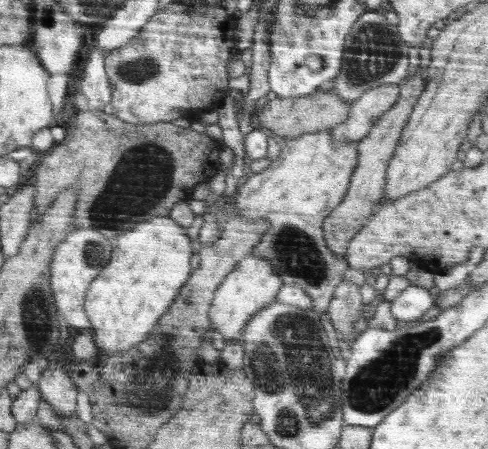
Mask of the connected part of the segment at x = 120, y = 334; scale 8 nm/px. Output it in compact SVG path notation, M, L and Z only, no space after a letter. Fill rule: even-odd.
M171 216L156 217L143 222L133 231L118 236L118 240L114 242L118 242L116 256L93 284L92 292L88 294L87 312L93 322L95 343L100 348L100 352L108 350L108 352L118 353L130 350L140 342L148 340L148 336L158 327L160 319L167 315L192 279L195 272L192 268L192 256L195 254L194 242L188 236L188 228Z

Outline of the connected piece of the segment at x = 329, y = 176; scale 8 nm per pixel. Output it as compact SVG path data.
M330 129L316 133L306 133L296 138L280 138L278 157L258 174L248 175L241 193L232 196L232 214L242 213L248 219L266 219L270 223L268 232L262 235L260 242L254 246L252 255L260 255L270 261L275 272L282 278L284 285L302 288L310 294L315 302L312 312L321 316L327 313L334 293L346 276L347 269L352 265L349 260L340 261L338 256L327 247L327 239L323 236L323 222L347 194L351 186L351 176L359 164L359 149L356 143L336 143Z

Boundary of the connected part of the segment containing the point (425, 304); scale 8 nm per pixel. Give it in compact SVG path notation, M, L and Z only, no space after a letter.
M412 284L390 304L392 316L400 322L424 320L432 308L436 308L436 292Z

